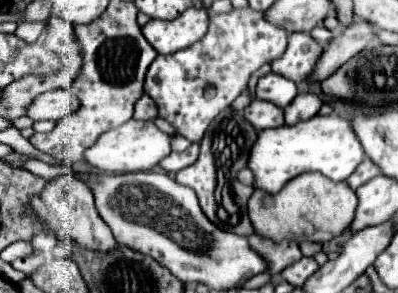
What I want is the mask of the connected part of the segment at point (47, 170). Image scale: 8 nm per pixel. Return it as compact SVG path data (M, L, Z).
M28 160L28 162L24 162L24 168L30 170L32 174L36 174L36 176L48 180L48 182L54 180L56 176L60 176L60 174L74 176L74 178L78 176L78 172L74 172L74 168L70 168L70 166L50 166L50 164L44 164L40 160Z

